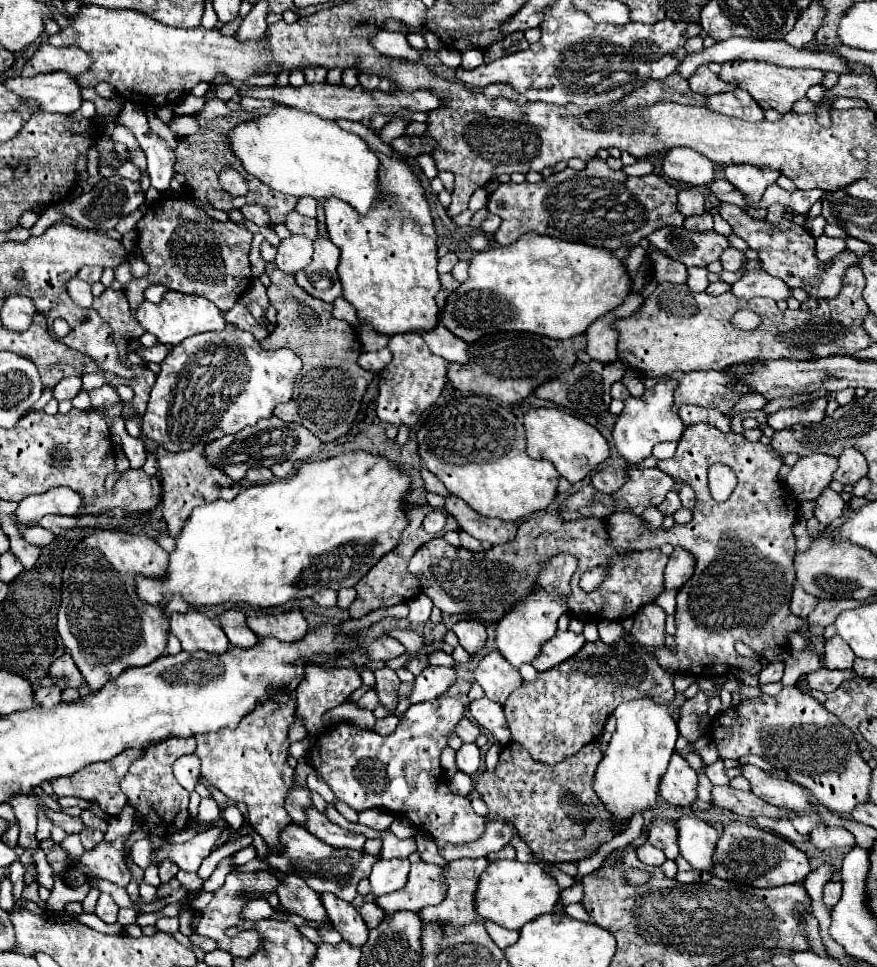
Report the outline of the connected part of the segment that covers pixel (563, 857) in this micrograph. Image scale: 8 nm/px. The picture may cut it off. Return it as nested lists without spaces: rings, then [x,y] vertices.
[[[520,743],[504,745],[494,771],[484,771],[474,781],[490,809],[486,819],[512,823],[532,853],[546,863],[578,863],[594,855],[600,845],[618,835],[606,807],[592,789],[592,775],[600,759],[602,751],[596,743],[552,767],[534,761]]]

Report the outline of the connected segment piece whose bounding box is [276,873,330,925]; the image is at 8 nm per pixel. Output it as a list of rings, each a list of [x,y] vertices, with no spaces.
[[[286,875],[280,885],[276,887],[280,903],[286,907],[288,913],[298,913],[300,917],[316,923],[330,923],[322,899],[316,891],[312,891],[302,877]]]

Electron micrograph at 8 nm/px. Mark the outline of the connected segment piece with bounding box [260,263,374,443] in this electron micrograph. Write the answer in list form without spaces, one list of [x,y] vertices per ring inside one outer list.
[[[266,263],[266,273],[272,281],[272,285],[268,287],[268,299],[270,305],[278,311],[278,325],[264,341],[260,341],[260,345],[262,349],[270,345],[270,349],[274,351],[284,347],[292,349],[304,363],[296,385],[296,395],[290,403],[278,405],[274,409],[274,415],[306,427],[324,443],[334,441],[348,433],[360,409],[364,391],[374,377],[370,371],[358,365],[358,355],[362,349],[358,333],[346,321],[332,317],[332,303],[310,297],[304,289],[300,289],[294,281],[294,275],[282,273],[272,263]]]

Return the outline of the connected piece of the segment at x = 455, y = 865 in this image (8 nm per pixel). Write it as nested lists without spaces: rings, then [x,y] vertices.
[[[458,859],[444,869],[448,881],[446,899],[438,907],[422,909],[420,917],[424,925],[432,921],[444,921],[454,927],[468,925],[472,921],[482,921],[474,911],[474,891],[480,873],[486,869],[488,859]]]

